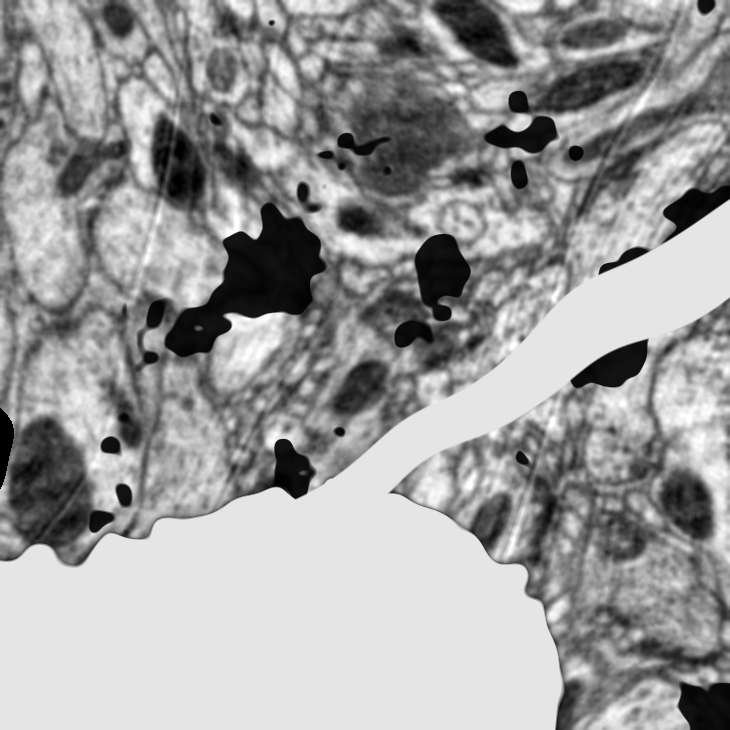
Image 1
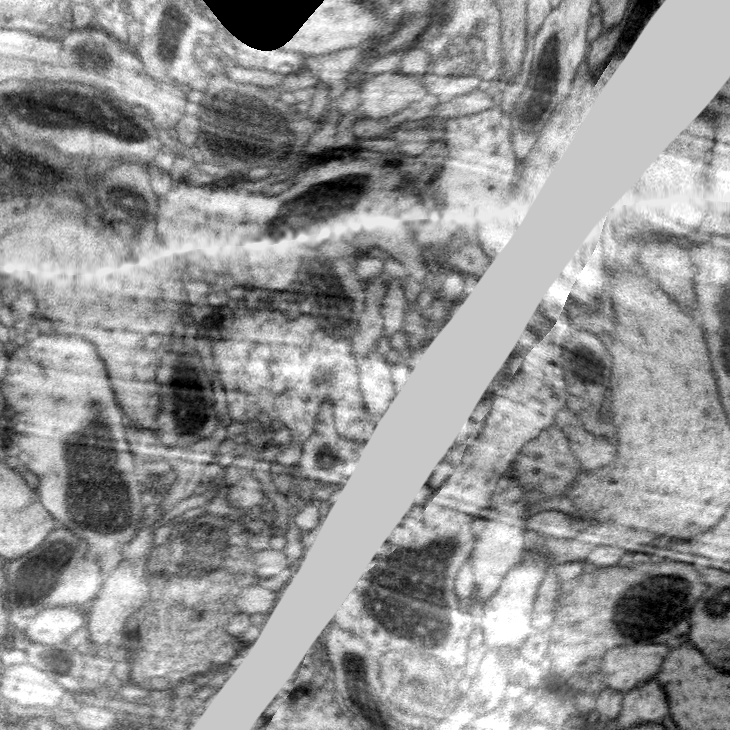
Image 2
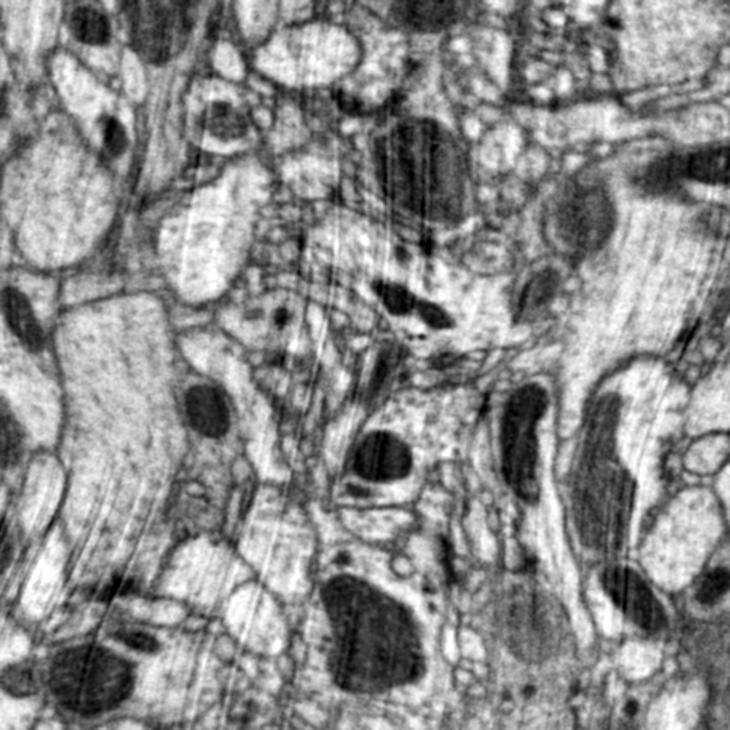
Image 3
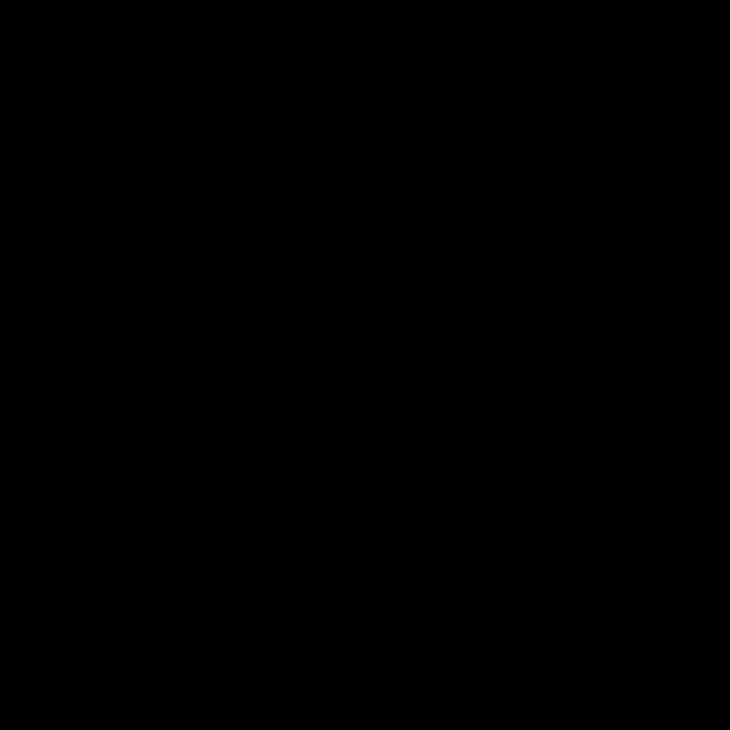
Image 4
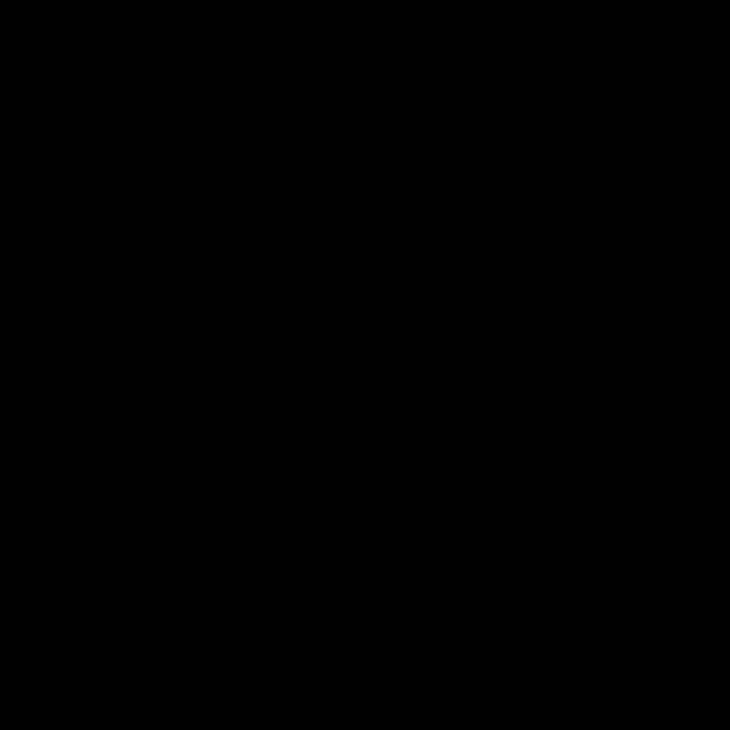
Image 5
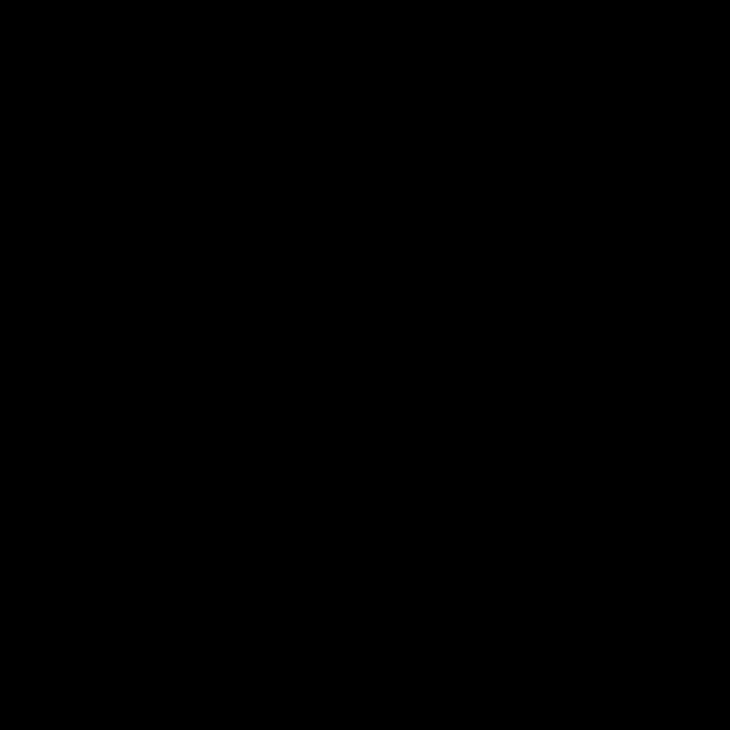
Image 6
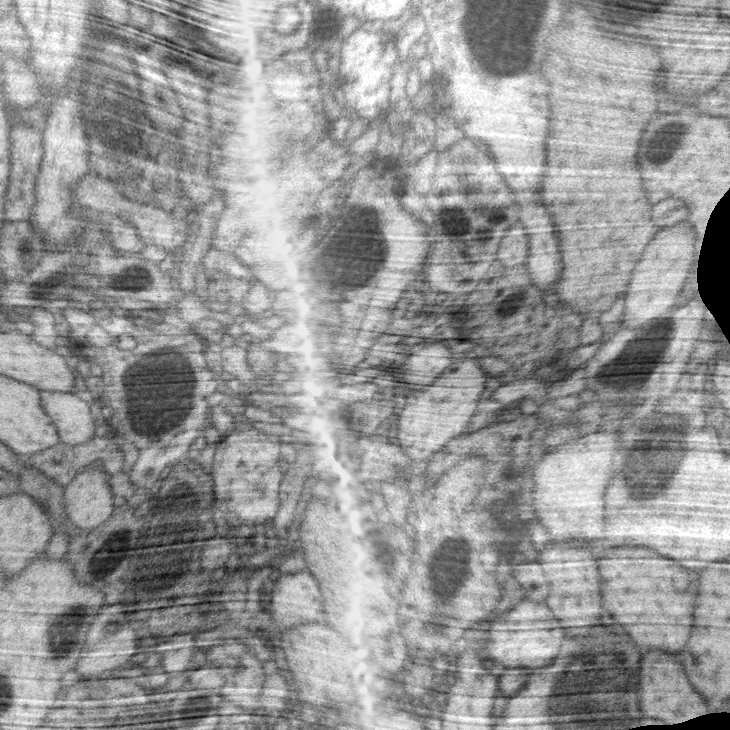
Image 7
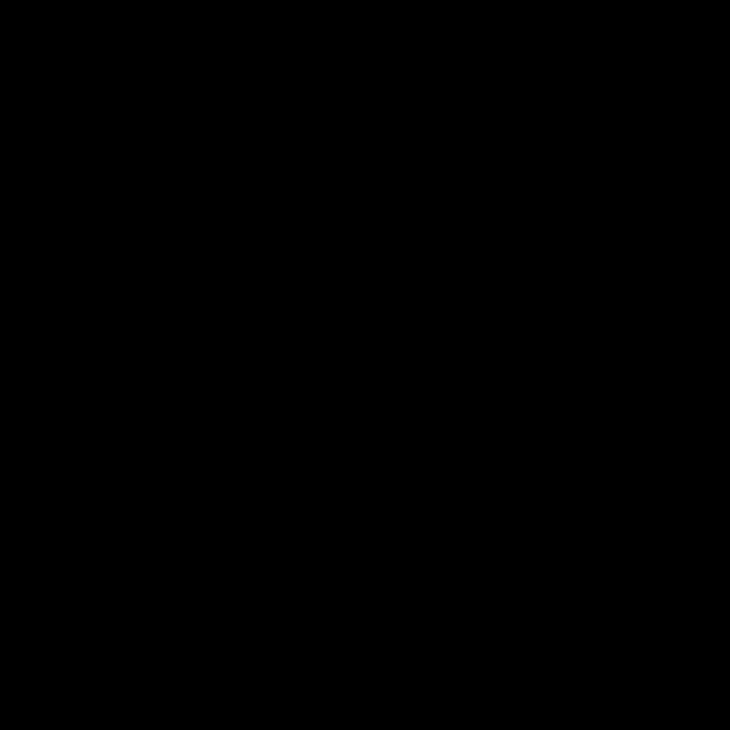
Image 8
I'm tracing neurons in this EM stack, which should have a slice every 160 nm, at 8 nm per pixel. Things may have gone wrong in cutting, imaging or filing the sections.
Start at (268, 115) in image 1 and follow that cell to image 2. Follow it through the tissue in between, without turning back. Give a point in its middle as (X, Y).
(392, 93)

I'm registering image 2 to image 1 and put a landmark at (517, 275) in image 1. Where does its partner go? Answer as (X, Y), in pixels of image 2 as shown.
(229, 283)

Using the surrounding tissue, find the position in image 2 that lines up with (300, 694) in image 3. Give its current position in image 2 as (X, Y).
(477, 652)

